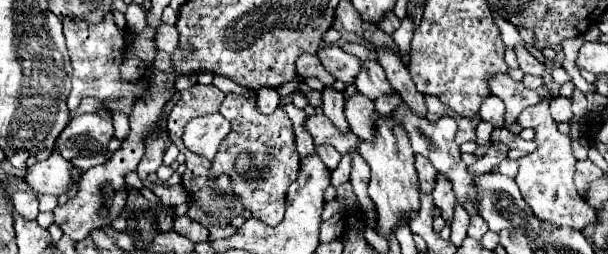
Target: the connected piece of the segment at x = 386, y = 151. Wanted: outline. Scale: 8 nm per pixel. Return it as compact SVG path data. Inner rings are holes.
M394 114L388 116L374 116L374 140L360 142L358 154L366 160L366 164L372 170L368 196L376 204L378 212L378 228L376 232L384 238L390 236L392 228L402 222L406 216L412 218L416 210L420 208L418 202L418 184L416 184L416 170L414 170L414 152L408 140L408 132L404 126L394 118Z

